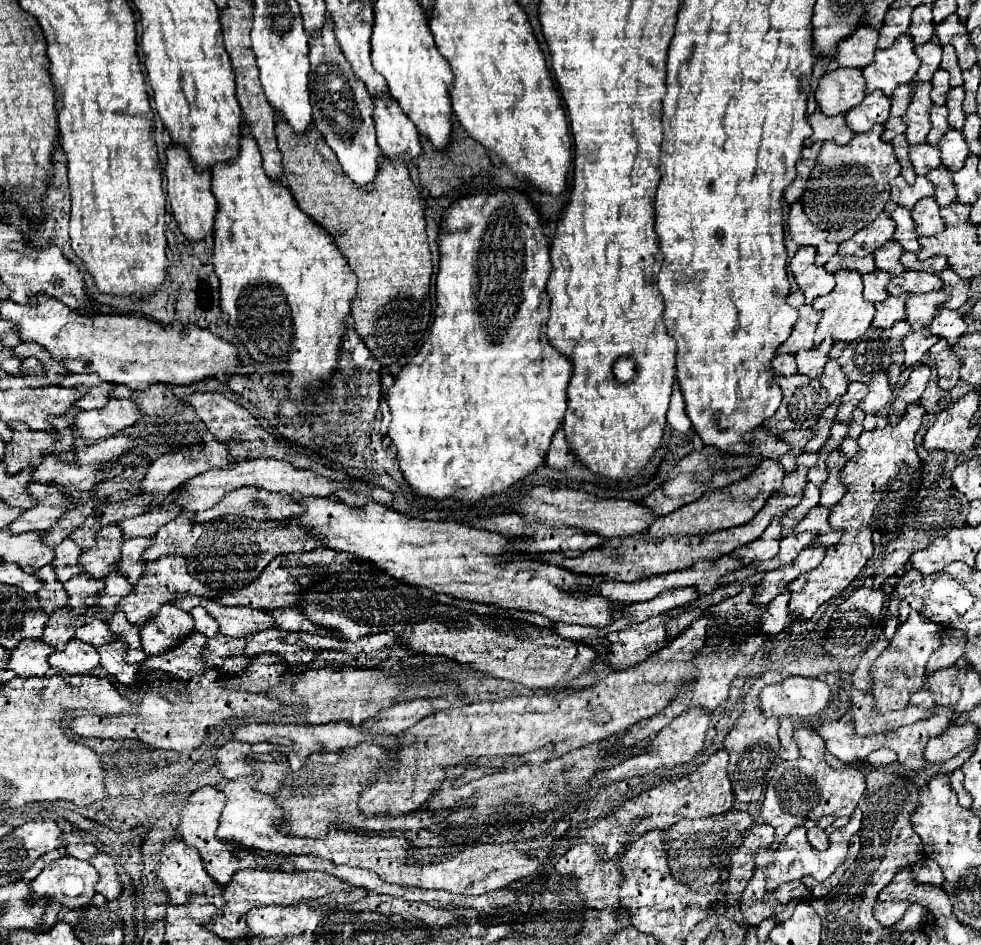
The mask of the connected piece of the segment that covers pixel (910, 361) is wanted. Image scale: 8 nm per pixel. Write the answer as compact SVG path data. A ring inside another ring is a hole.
M923 327L921 331L911 331L911 333L907 333L907 335L903 337L903 341L901 341L903 353L905 353L905 357L903 357L903 369L915 365L915 363L929 351L929 347L935 345L937 341L939 341L939 339L933 337L933 335L927 331L927 327Z

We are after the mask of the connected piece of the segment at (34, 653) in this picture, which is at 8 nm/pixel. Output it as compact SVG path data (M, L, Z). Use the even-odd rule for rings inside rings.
M23 641L19 643L19 647L15 647L11 651L11 659L9 659L9 667L19 675L19 677L41 677L41 675L51 675L51 667L47 663L47 657L53 653L55 649L45 645L43 641Z

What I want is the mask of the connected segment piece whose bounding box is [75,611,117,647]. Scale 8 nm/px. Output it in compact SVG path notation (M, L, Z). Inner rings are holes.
M87 613L87 623L77 629L75 633L77 639L93 645L93 647L99 647L99 645L105 645L105 643L111 643L111 641L117 641L117 635L109 629L107 621L101 621L95 617L95 613Z

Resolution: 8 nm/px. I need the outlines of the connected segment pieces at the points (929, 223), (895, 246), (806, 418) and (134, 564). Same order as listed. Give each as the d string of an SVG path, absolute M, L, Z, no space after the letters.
M933 197L921 199L911 211L911 215L913 215L913 223L919 235L935 235L945 229L945 223L939 215L939 205Z
M893 241L885 243L883 247L879 247L879 249L873 253L875 267L877 267L877 269L881 269L881 271L891 273L893 277L903 275L903 273L905 273L905 269L903 269L903 265L899 263L901 253L903 253L903 249L901 249L901 245L899 245L899 243L893 243Z
M807 375L777 377L777 385L783 391L781 407L763 423L763 427L773 435L789 429L813 427L827 407L827 391L821 387L819 379L809 379Z
M149 537L141 539L125 539L123 543L123 559L117 565L117 571L123 573L133 585L145 575L145 561L143 561L143 551L151 547Z

